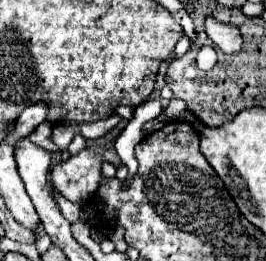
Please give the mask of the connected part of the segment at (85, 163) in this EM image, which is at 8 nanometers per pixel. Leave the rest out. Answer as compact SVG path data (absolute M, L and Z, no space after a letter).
M114 147L104 149L102 153L84 149L78 155L72 155L68 161L62 161L54 167L54 189L76 205L92 201L100 185L104 163L112 163L114 167L122 165L122 159Z

